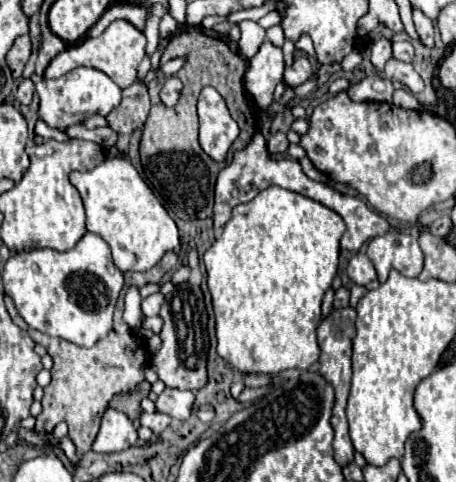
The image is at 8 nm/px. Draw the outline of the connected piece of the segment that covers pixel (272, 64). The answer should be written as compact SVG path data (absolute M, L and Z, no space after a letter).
M264 41L260 51L250 59L244 75L244 87L260 111L268 111L274 101L274 87L282 81L284 59L282 51L270 41Z

